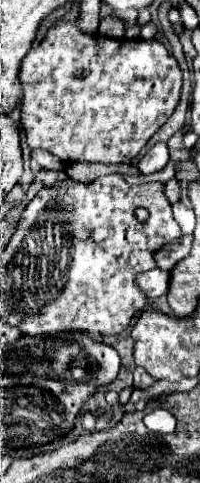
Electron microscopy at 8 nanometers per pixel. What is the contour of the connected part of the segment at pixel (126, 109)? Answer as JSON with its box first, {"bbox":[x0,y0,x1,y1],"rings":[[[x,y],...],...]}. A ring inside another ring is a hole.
{"bbox":[20,23,182,163],"rings":[[[60,23],[48,29],[40,45],[32,47],[24,57],[20,79],[24,85],[20,111],[30,149],[46,149],[64,163],[130,163],[174,113],[182,89],[178,61],[162,41],[86,35],[74,23]]]}

